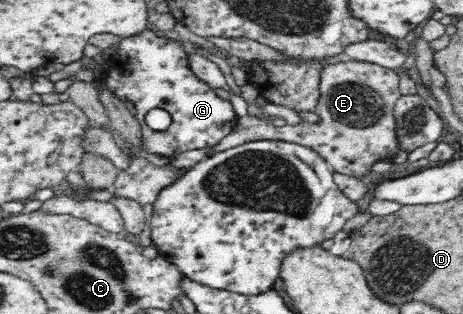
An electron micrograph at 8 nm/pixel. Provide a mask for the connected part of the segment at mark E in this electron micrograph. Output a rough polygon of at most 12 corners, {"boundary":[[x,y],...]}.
{"boundary":[[321,65],[318,122],[240,117],[213,151],[252,140],[306,145],[335,175],[372,174],[403,150],[399,74]]}

